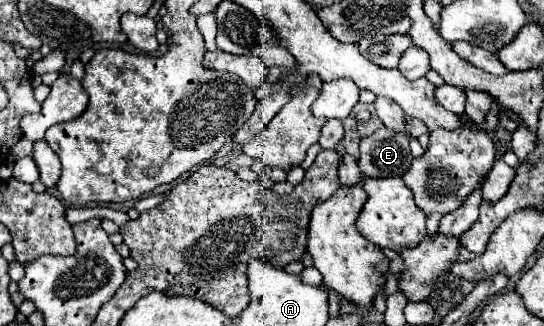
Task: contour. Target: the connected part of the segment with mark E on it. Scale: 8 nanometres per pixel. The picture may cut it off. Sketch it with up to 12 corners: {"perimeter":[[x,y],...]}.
{"perimeter":[[378,129],[360,143],[364,177],[402,177],[406,133]]}

